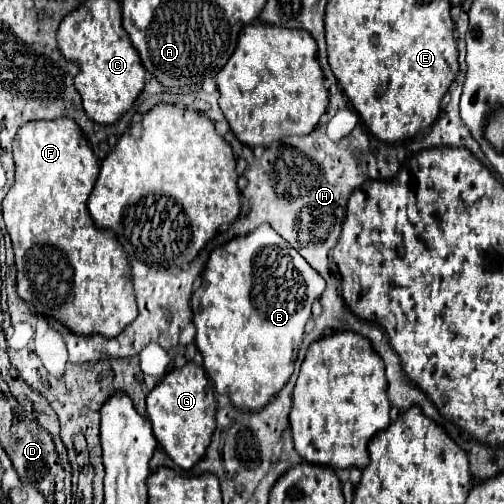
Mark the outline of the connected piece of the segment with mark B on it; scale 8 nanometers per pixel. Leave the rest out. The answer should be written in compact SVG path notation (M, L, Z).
M262 223L258 229L254 229L254 231L248 233L248 235L234 237L234 239L228 241L226 245L216 247L216 249L210 253L208 261L206 261L206 269L204 269L204 273L202 273L202 285L194 291L192 301L190 301L192 315L194 315L192 321L194 321L194 327L196 327L196 339L194 339L194 343L196 343L198 351L200 351L202 357L204 357L204 369L206 369L208 379L214 383L214 389L216 389L218 393L226 393L226 395L230 397L230 401L232 401L234 407L248 409L248 411L260 411L260 409L288 383L288 379L290 379L290 375L292 375L292 371L294 371L294 351L296 351L296 347L302 343L304 327L306 327L306 323L308 323L308 319L310 319L310 307L312 307L312 303L314 303L316 299L320 299L324 287L326 287L326 283L324 283L324 279L320 277L320 273L314 271L314 269L304 261L304 257L302 257L288 241L284 241L270 225L266 225L266 223Z

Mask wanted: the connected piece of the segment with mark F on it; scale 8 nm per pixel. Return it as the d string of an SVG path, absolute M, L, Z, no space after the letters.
M72 119L26 123L14 139L14 163L16 179L2 201L2 215L16 255L18 297L32 309L32 313L58 321L78 335L120 335L120 331L124 331L124 327L138 315L132 273L116 235L98 229L88 215L86 201L96 183L100 163L80 127Z

